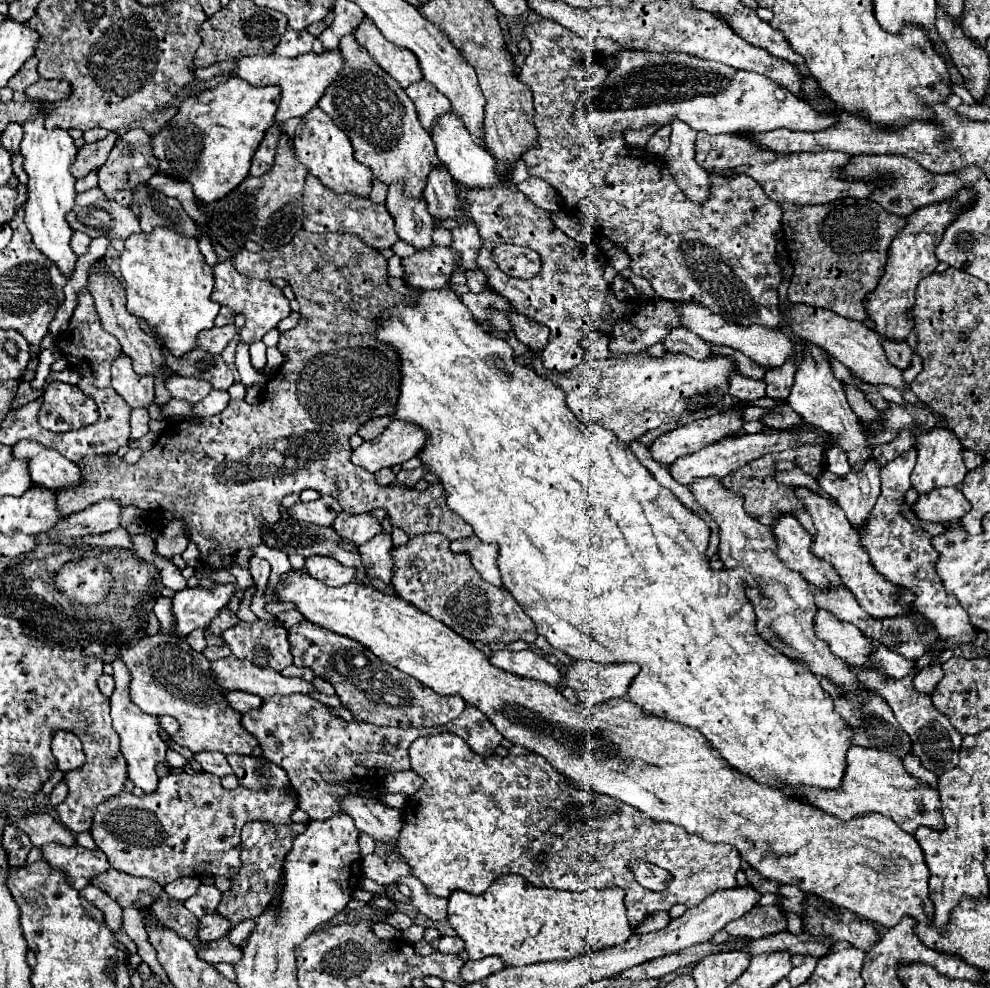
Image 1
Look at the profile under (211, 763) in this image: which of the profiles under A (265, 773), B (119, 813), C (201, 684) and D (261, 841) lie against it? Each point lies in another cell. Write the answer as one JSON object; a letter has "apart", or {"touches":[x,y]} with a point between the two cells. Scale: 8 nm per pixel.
{"A":{"touches":[229,764]},"B":{"touches":[212,774]},"C":{"touches":[212,751]},"D":"apart"}

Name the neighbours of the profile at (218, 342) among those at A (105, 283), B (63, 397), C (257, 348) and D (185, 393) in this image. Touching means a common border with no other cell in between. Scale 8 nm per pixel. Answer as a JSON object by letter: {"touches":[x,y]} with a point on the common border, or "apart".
{"A":"apart","B":"apart","C":"apart","D":"apart"}

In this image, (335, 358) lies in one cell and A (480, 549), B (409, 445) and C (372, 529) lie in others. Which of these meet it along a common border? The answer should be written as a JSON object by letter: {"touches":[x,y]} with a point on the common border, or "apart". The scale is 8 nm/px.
{"A":{"touches":[461,538]},"B":{"touches":[359,465]},"C":{"touches":[356,513]}}

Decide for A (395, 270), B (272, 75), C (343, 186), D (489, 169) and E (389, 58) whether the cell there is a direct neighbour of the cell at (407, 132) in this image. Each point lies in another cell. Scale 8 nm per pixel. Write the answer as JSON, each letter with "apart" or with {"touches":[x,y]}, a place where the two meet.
{"A":"apart","B":{"touches":[336,77]},"C":{"touches":[349,140]},"D":{"touches":[435,150]},"E":{"touches":[377,62]}}

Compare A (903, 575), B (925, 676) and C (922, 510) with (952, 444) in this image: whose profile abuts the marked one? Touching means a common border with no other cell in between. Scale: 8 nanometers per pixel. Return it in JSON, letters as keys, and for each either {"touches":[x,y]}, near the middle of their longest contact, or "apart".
{"A":{"touches":[913,467]},"B":"apart","C":{"touches":[939,487]}}

